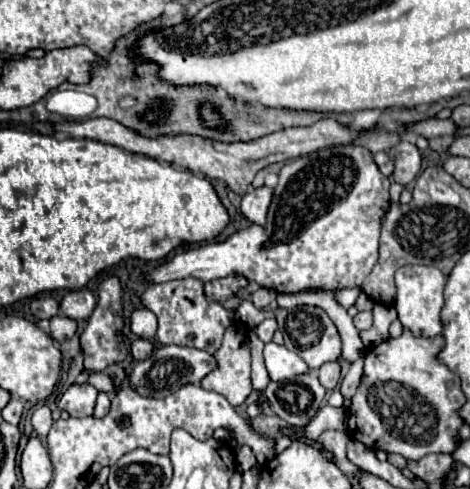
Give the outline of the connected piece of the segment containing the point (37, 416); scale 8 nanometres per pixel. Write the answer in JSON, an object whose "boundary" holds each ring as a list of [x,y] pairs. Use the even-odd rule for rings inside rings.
{"boundary":[[[46,405],[38,407],[38,409],[32,413],[32,427],[34,427],[34,431],[36,431],[40,437],[46,437],[46,433],[50,431],[50,425],[52,425],[50,409],[48,409]]]}

